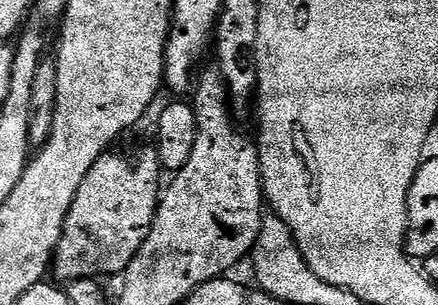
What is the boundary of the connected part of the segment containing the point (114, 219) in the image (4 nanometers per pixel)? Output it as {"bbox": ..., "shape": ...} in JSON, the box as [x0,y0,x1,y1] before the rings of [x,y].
{"bbox":[54,145,162,284],"shape":[[[148,145],[137,155],[112,154],[105,153],[98,161],[94,161],[94,169],[86,173],[86,181],[82,181],[74,197],[74,205],[70,205],[70,213],[66,213],[66,221],[54,256],[54,275],[55,271],[57,275],[55,278],[64,279],[65,284],[72,283],[75,279],[95,279],[105,277],[104,275],[123,276],[130,261],[134,261],[138,249],[142,249],[152,228],[156,206],[160,204],[162,194],[162,168],[155,146]]]}

